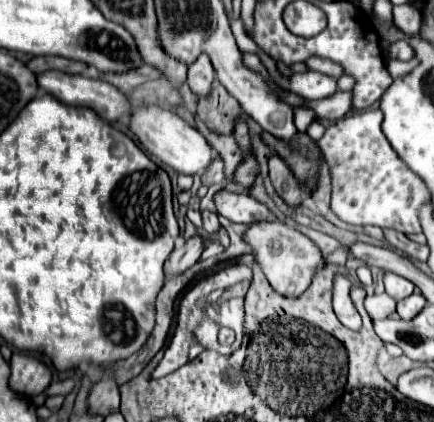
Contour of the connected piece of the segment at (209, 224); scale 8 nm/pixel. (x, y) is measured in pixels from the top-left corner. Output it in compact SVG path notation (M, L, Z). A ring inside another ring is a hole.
M205 211L205 213L203 213L203 233L205 233L205 237L207 237L207 239L217 237L219 229L221 229L221 225L219 225L217 215L213 215L213 213Z

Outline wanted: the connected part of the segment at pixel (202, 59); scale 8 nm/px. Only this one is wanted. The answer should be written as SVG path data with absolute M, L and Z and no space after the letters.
M199 55L197 61L193 61L189 65L189 73L187 73L187 83L191 87L193 93L197 93L199 97L205 97L205 93L209 93L211 83L215 79L215 69L209 61L207 55Z

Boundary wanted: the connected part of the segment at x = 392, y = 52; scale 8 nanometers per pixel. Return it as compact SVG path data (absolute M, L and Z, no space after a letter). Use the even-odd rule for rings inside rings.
M397 41L397 43L393 43L393 45L389 47L389 53L387 53L387 57L399 59L399 61L409 61L413 55L415 55L415 51L413 51L413 47L411 47L407 41Z

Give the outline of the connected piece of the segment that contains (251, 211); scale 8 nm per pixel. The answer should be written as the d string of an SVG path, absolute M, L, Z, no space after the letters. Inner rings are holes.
M227 189L215 195L215 205L217 205L217 211L233 223L253 225L253 223L269 221L275 217L275 213L267 205L259 203L251 195L235 193Z

